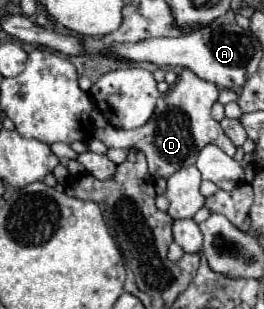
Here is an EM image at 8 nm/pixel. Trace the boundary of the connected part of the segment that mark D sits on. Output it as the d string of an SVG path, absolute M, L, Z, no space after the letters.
M184 68L178 74L174 86L170 86L170 90L160 96L156 104L156 116L152 116L144 126L134 130L120 130L114 126L106 126L106 128L98 128L94 136L102 140L108 148L128 150L136 146L138 150L142 150L148 158L148 170L154 178L168 178L170 174L174 174L174 170L182 166L192 166L196 162L198 150L202 150L202 146L206 144L216 144L228 156L234 156L236 146L224 134L220 124L210 116L210 108L218 100L218 92L220 92L218 86L200 80L192 70Z

